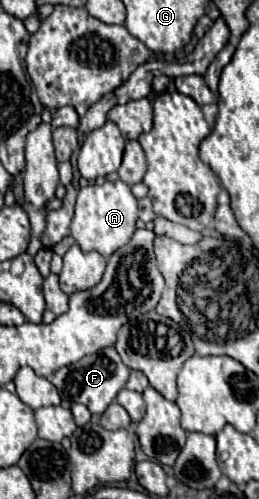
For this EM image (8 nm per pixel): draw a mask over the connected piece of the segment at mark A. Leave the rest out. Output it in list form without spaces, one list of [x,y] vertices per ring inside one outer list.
[[[104,181],[102,185],[88,185],[78,191],[76,211],[72,217],[72,237],[84,251],[98,251],[104,257],[116,253],[136,231],[138,199],[132,195],[130,185],[124,181]]]

